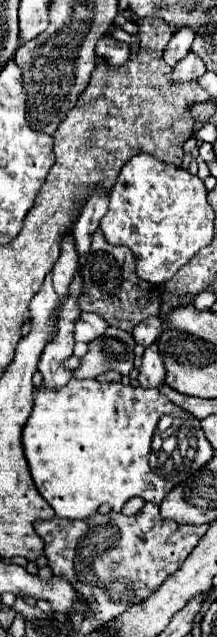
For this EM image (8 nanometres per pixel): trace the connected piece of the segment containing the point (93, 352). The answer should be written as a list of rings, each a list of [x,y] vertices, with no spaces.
[[[108,328],[100,338],[88,344],[88,352],[80,358],[80,366],[72,372],[74,378],[96,378],[108,370],[128,376],[134,362],[134,338],[130,332]]]

